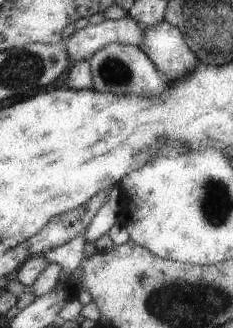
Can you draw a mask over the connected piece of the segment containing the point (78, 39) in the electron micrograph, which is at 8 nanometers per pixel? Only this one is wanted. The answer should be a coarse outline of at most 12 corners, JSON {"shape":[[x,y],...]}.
{"shape":[[132,16],[76,30],[72,63],[118,42],[143,47],[146,27]]}

